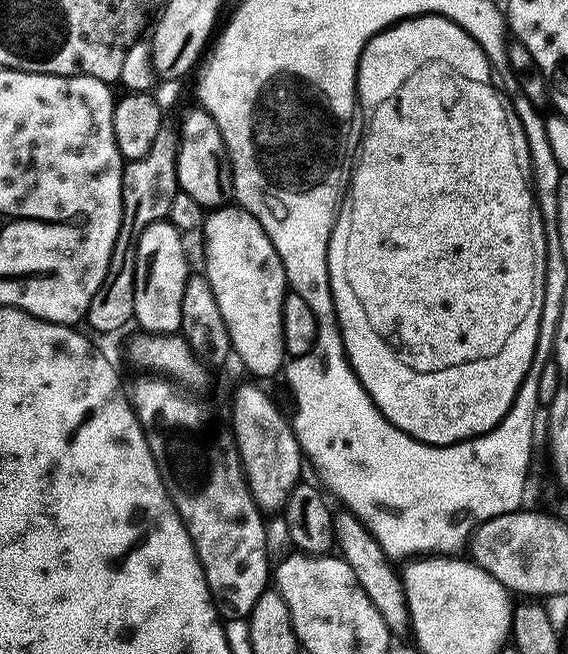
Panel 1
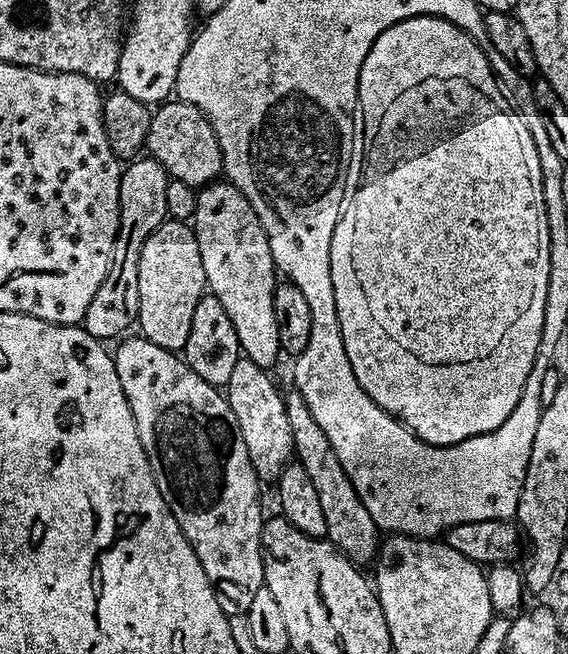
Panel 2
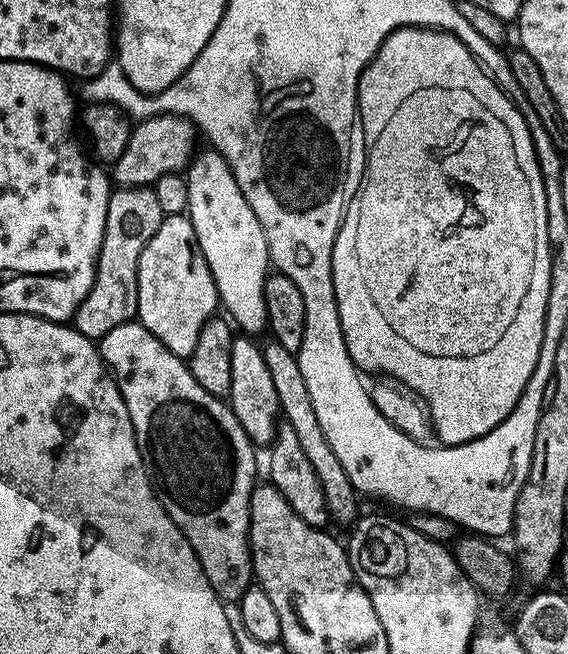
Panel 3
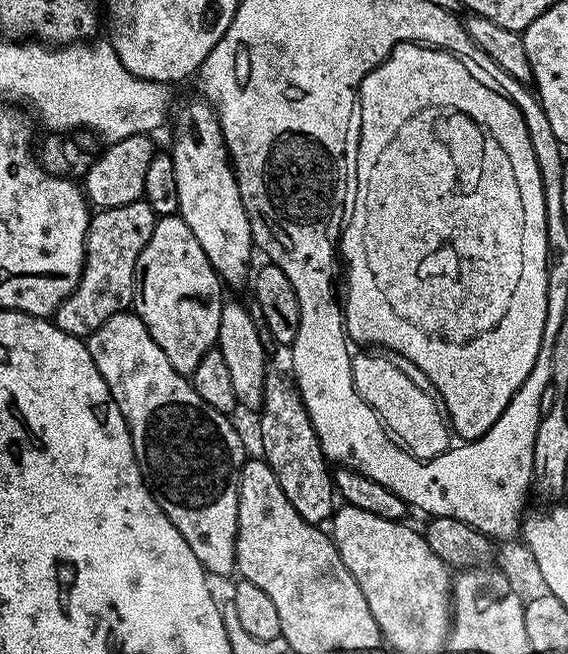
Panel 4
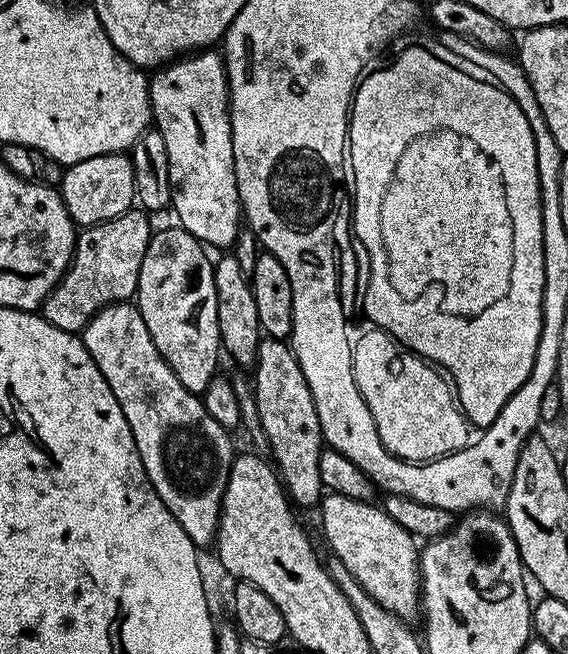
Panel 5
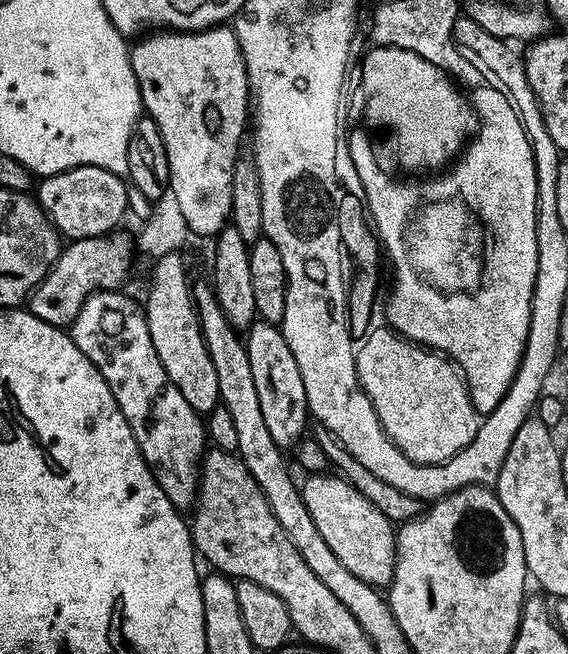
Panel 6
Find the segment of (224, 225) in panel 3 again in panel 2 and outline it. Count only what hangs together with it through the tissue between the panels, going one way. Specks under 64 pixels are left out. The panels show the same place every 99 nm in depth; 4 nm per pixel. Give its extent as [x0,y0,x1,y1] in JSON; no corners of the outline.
[194,183,282,370]

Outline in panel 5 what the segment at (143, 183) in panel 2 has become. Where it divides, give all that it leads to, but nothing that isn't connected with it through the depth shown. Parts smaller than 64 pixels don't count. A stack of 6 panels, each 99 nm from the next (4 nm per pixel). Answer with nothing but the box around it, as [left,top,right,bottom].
[42,210,154,333]

